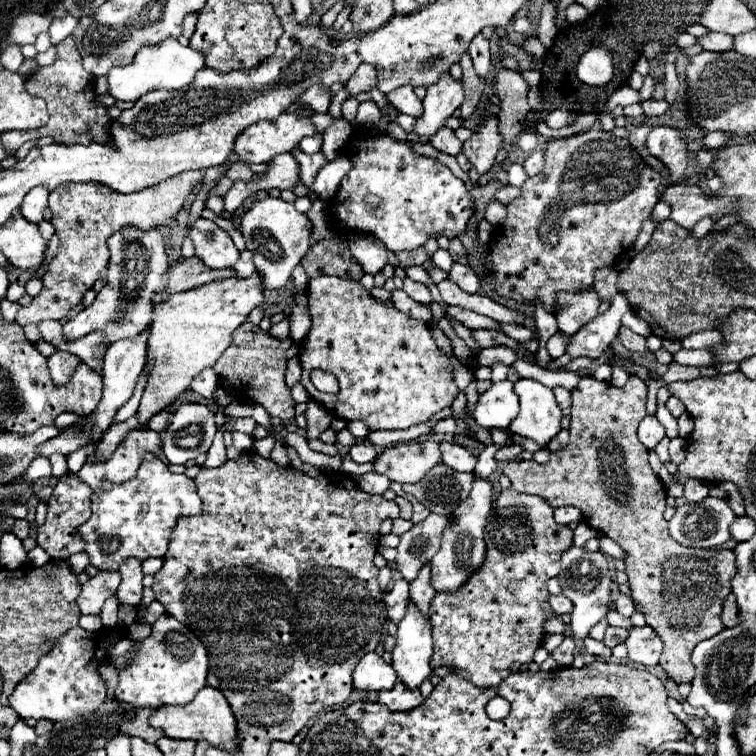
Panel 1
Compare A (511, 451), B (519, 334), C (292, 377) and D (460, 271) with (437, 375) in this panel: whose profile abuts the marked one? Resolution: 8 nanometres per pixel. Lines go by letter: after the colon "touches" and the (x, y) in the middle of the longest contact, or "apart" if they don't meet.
A: apart
B: apart
C: touches (300, 368)
D: apart

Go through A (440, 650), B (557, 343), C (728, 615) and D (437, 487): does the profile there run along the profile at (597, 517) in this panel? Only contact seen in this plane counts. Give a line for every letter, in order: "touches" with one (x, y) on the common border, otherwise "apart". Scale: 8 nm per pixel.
A: touches (534, 494)
B: apart
C: touches (721, 610)
D: apart

